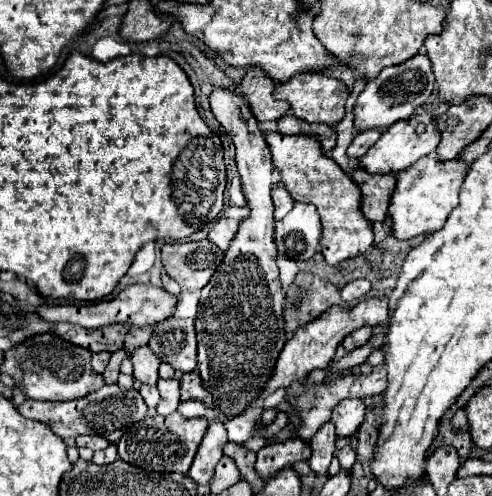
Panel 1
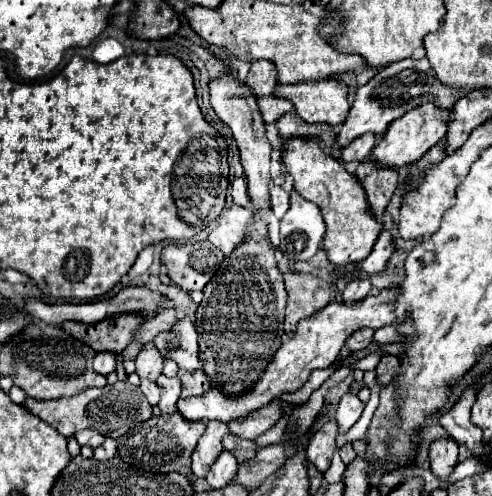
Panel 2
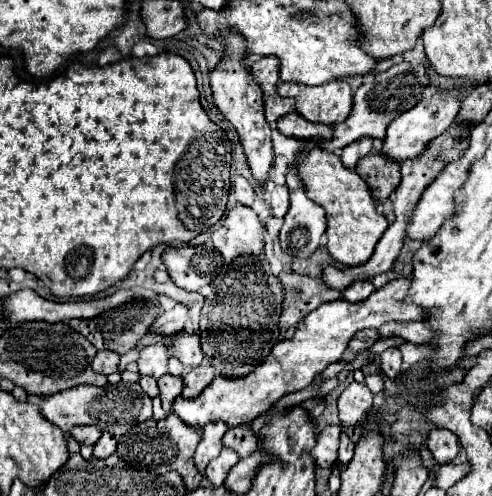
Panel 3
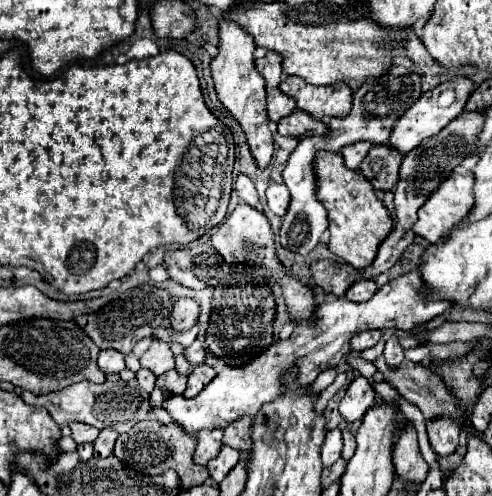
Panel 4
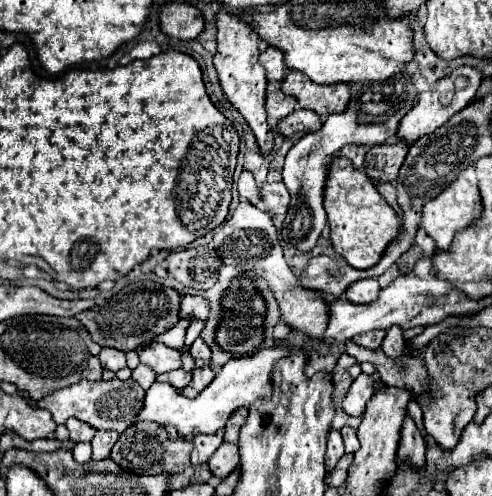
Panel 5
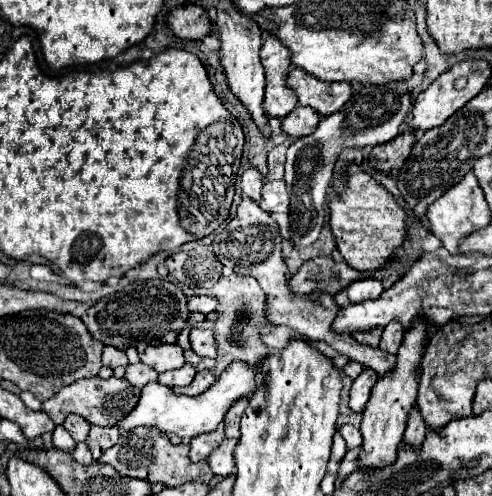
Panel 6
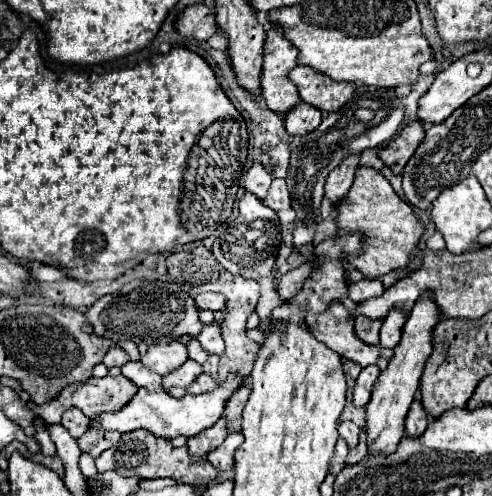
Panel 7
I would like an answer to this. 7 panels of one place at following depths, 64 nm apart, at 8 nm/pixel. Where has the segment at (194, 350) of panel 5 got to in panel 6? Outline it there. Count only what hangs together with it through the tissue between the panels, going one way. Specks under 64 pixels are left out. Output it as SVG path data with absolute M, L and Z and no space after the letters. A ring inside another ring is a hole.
M192 328L192 332L190 332L190 344L192 344L192 350L194 350L198 356L216 358L216 346L214 346L212 330Z

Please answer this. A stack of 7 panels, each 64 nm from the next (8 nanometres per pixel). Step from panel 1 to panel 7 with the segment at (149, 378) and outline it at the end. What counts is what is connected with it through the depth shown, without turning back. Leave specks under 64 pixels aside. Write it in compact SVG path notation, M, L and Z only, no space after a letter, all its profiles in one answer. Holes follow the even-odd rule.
M170 342L170 344L154 344L148 346L148 352L142 356L142 364L160 376L172 372L174 368L180 368L188 360L186 346L180 342Z

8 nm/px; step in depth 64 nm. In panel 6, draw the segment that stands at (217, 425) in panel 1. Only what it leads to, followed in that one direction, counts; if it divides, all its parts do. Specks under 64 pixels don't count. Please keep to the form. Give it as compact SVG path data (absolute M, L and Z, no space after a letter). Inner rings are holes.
M220 424L220 428L216 432L210 432L210 434L200 434L196 438L192 438L190 446L190 460L192 462L200 462L200 460L206 460L210 456L210 452L214 452L224 440L224 426Z

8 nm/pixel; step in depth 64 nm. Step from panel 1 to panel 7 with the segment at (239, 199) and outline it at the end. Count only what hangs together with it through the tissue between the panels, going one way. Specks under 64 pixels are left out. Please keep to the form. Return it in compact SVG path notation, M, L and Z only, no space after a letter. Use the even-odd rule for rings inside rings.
M252 164L252 168L244 176L244 188L246 188L246 192L254 194L260 200L264 200L270 182L272 182L272 174L262 164Z

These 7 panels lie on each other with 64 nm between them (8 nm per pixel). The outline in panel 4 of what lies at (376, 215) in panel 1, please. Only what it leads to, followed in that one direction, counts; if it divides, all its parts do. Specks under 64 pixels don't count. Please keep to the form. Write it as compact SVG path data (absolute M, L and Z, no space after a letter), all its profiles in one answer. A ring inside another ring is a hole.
M372 146L366 158L360 164L360 172L378 192L388 192L398 182L398 168L402 156L400 152L392 152L388 146Z

